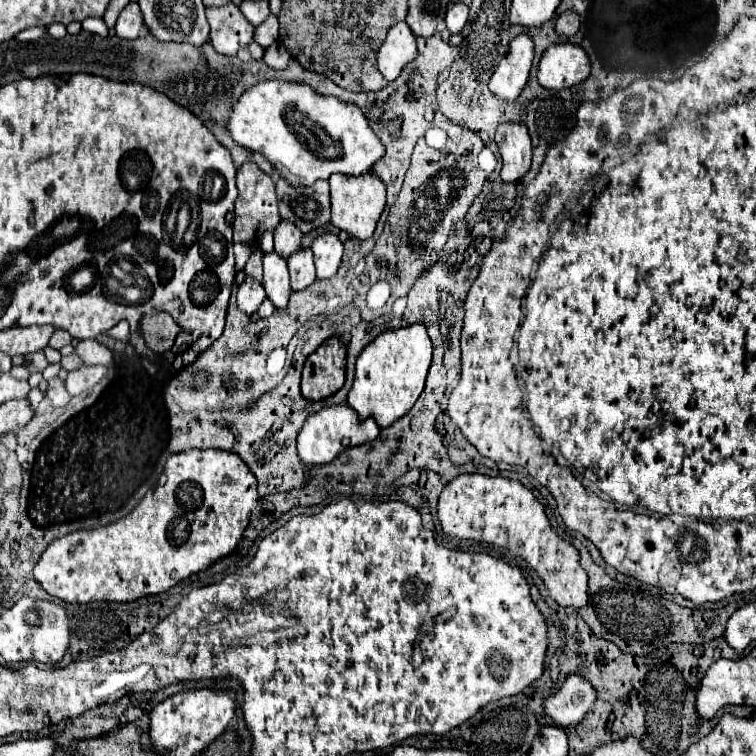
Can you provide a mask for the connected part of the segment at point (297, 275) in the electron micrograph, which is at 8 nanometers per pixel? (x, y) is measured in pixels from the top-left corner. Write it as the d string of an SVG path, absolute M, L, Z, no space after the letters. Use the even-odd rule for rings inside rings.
M298 249L288 257L288 271L290 271L290 287L292 291L302 291L316 281L316 269L312 261L310 249Z

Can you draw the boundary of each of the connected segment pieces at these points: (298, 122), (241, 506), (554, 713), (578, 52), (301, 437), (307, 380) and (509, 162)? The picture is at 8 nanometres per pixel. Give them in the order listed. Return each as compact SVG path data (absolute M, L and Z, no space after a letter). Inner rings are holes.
M276 79L252 85L232 103L224 127L238 145L262 153L292 187L312 185L318 179L328 179L332 173L368 173L386 153L358 105L334 95L322 95L308 83L296 81Z
M188 449L174 453L166 461L162 481L144 495L130 515L106 527L80 529L52 541L36 563L34 577L52 597L66 603L128 603L146 595L168 591L182 579L210 567L214 561L230 555L236 549L244 529L248 527L256 501L256 477L236 453L222 449Z
M568 675L564 685L546 699L546 715L560 727L570 727L582 721L584 713L594 705L596 691L580 675Z
M550 45L538 65L538 81L546 89L568 89L590 75L590 59L580 45Z
M346 403L330 405L330 407L320 409L318 413L312 413L304 421L304 425L298 433L298 455L300 455L302 463L306 463L306 465L324 465L324 463L330 463L346 447L372 441L378 437L378 433L380 433L380 427L374 421L374 417L360 421L358 413L350 405L346 405Z
M330 337L312 355L308 355L302 371L302 395L320 401L334 395L344 385L346 345L338 337Z
M500 123L496 129L496 143L502 153L502 181L518 181L530 169L532 145L524 123Z

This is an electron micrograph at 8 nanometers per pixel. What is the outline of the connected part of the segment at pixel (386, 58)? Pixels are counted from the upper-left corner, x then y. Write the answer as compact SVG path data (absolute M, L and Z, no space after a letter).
M404 21L388 29L388 35L380 45L376 57L378 57L378 69L388 81L394 81L404 69L404 65L416 59L416 37L412 37Z

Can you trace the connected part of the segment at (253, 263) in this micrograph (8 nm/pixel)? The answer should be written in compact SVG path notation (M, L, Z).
M256 249L256 253L252 253L250 255L250 259L246 261L246 275L248 277L254 277L256 281L262 281L262 251L260 249Z

